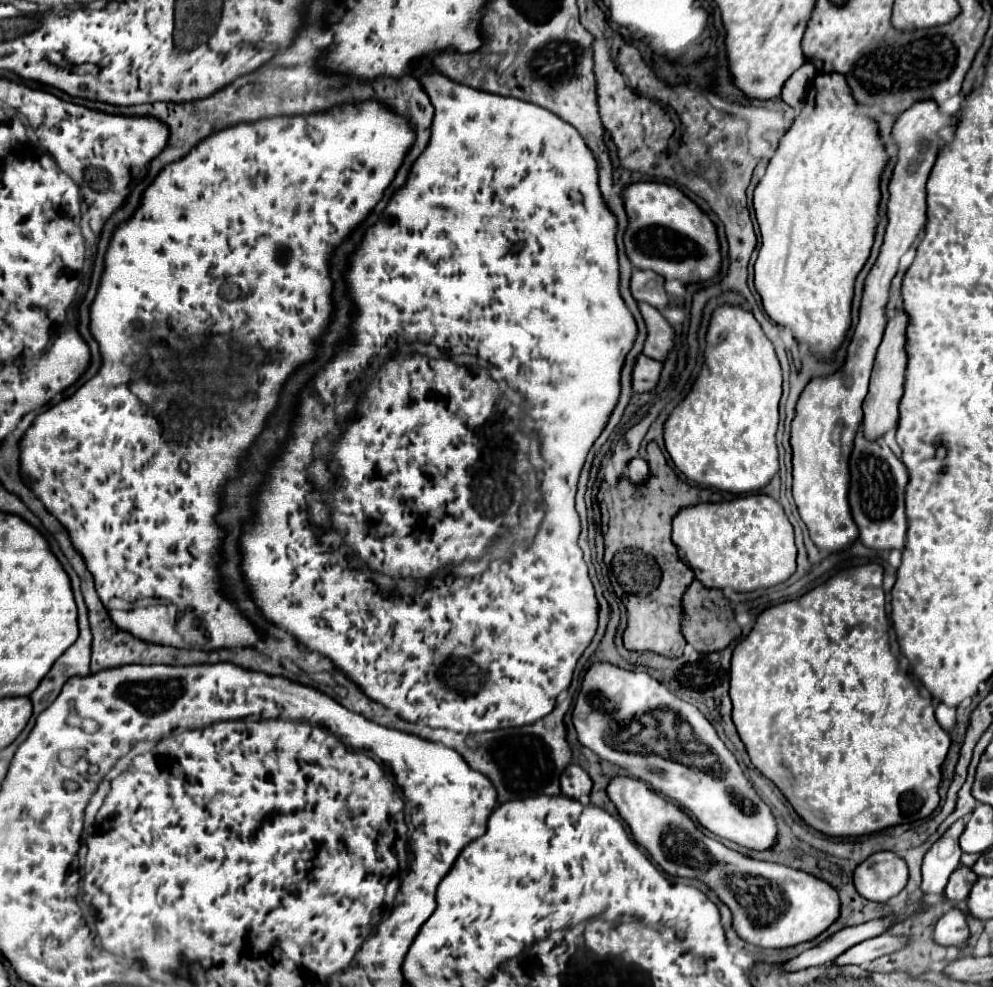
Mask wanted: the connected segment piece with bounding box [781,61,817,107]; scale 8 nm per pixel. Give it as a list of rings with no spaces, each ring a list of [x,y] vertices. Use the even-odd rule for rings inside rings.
[[[805,63],[803,67],[799,67],[783,85],[783,91],[781,91],[781,99],[787,103],[787,105],[795,105],[799,107],[803,103],[803,97],[805,97],[805,91],[811,83],[811,79],[817,75],[817,69],[813,67],[813,63]]]

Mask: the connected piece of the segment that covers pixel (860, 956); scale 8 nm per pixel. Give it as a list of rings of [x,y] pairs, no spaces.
[[[883,933],[879,937],[873,937],[873,939],[867,939],[863,943],[853,945],[843,955],[839,955],[835,959],[835,963],[837,965],[867,965],[877,957],[889,955],[893,951],[901,951],[901,947],[905,947],[905,943],[909,943],[909,941],[903,935]]]

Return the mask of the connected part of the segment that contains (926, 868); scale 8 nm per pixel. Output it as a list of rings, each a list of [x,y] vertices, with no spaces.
[[[965,817],[957,819],[943,835],[939,841],[931,845],[923,859],[923,885],[921,891],[925,897],[931,901],[939,899],[949,875],[959,867],[959,857],[961,857],[961,847],[959,847],[959,835],[965,827]]]

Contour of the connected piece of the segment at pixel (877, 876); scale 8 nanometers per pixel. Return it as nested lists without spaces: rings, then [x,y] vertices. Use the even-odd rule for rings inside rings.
[[[891,851],[873,853],[855,869],[857,893],[869,901],[889,901],[905,887],[907,879],[907,863]]]

